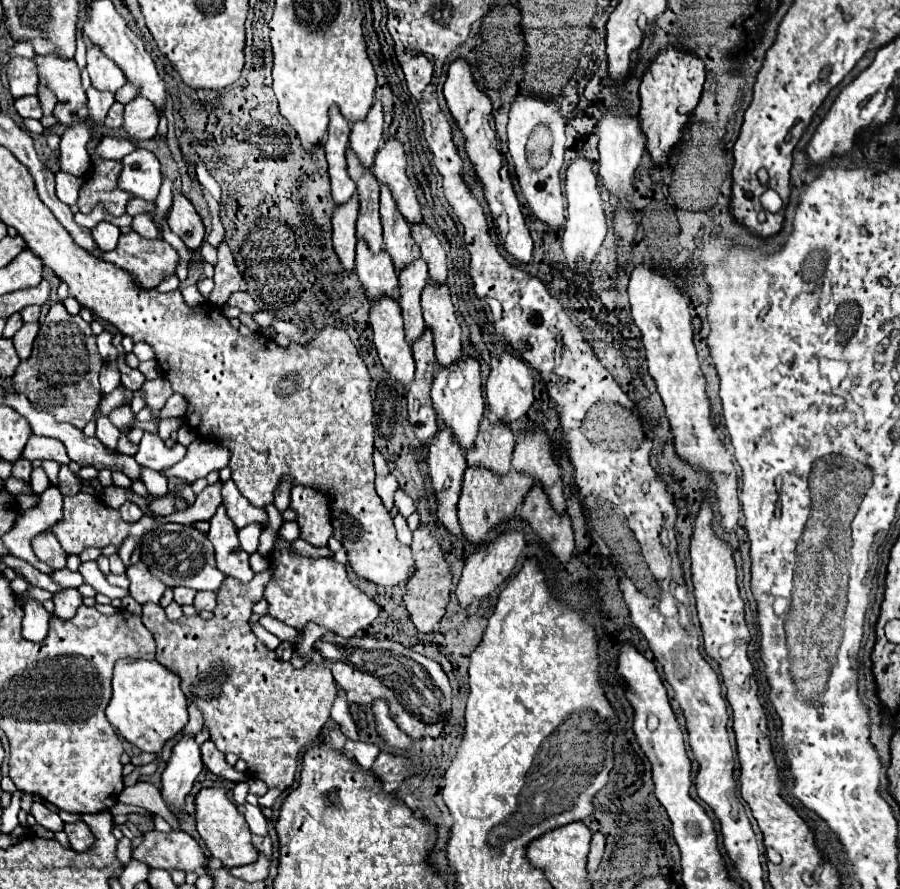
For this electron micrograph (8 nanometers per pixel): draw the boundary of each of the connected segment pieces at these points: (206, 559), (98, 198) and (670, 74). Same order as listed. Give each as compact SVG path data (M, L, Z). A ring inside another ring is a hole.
M163 524L157 530L147 532L141 542L141 560L149 566L151 574L159 578L165 586L177 588L187 586L193 590L217 590L219 584L225 580L223 572L215 568L215 556L211 542L205 534L195 530L191 524Z
M97 160L93 166L95 166L95 170L93 170L91 178L85 180L85 184L79 192L79 200L77 200L79 210L83 214L87 214L97 204L103 204L107 214L121 216L125 212L125 204L127 204L127 200L131 200L131 196L127 196L127 192L117 188L119 162L117 160Z
M667 46L657 60L649 66L641 80L641 110L639 124L645 136L645 148L651 156L653 166L669 164L673 148L683 140L683 130L695 110L705 82L705 66L693 54L683 54L673 46Z

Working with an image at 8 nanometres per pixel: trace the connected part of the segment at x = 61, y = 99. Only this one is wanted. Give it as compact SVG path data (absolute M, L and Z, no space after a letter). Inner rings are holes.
M37 54L33 60L39 68L39 90L49 88L57 96L53 116L59 124L75 126L87 120L87 96L81 88L81 70L75 60L67 60L57 54Z

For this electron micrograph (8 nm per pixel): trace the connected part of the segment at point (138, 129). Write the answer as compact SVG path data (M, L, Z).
M135 98L125 106L123 130L133 142L155 138L157 124L159 124L159 118L157 118L155 106L149 100Z

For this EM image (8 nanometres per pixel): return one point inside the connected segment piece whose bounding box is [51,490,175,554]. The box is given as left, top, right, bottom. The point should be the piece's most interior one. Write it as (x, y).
(86, 522)

